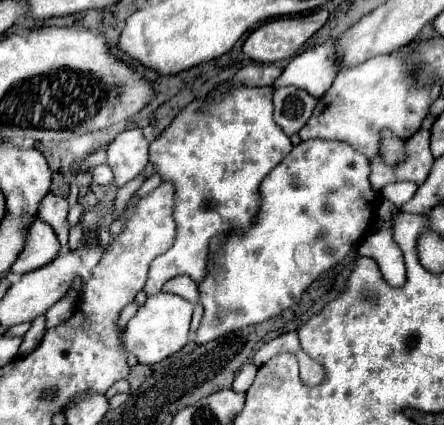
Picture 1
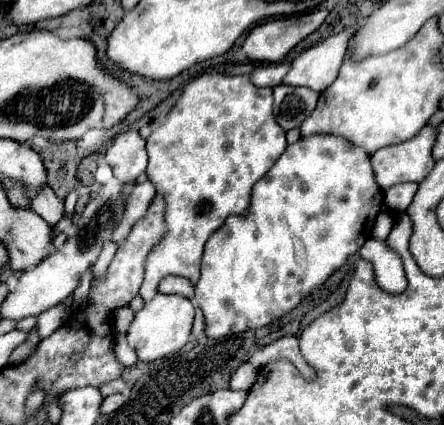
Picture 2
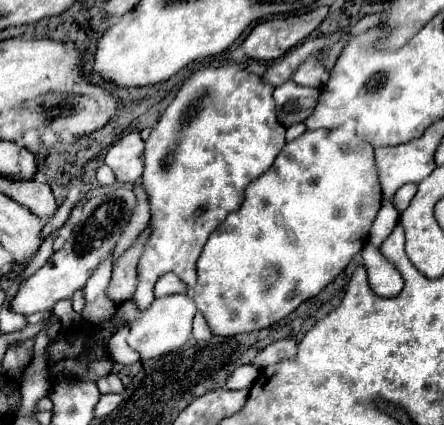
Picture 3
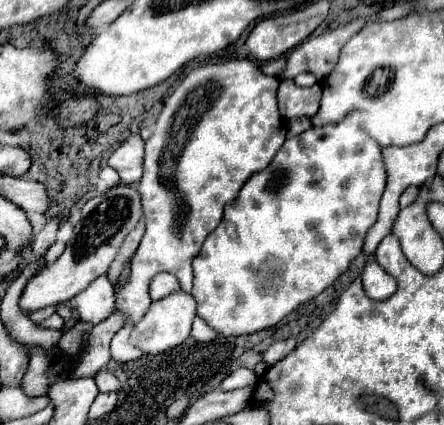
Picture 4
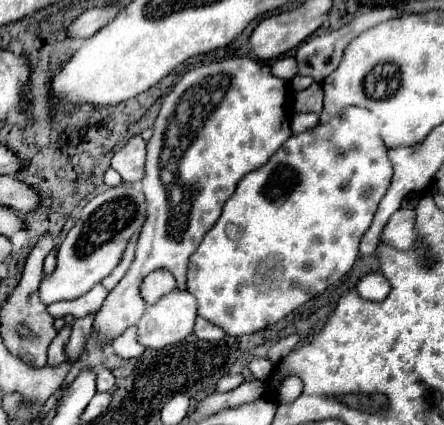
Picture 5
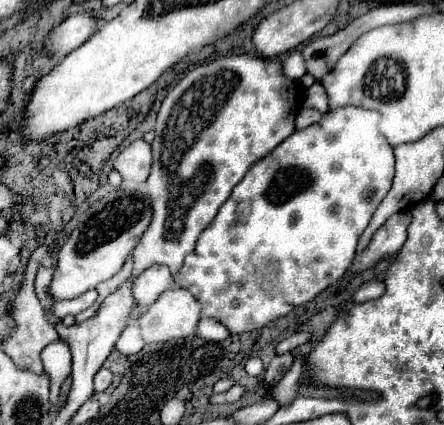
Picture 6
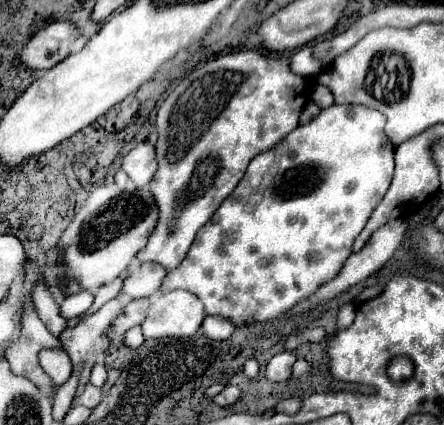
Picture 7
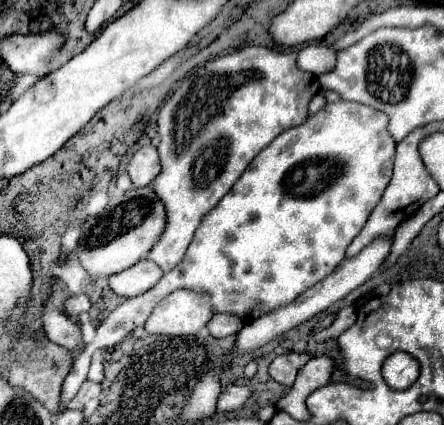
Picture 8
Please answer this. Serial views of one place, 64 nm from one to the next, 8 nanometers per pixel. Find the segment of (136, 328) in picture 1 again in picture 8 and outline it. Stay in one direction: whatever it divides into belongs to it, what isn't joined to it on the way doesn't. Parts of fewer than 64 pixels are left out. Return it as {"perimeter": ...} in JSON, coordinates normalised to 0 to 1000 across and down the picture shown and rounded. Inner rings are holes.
{"perimeter":[[[392,682],[365,701],[338,748],[324,762],[333,786],[378,786],[378,791],[437,791],[477,748],[477,725],[468,725],[464,696],[423,682]]]}

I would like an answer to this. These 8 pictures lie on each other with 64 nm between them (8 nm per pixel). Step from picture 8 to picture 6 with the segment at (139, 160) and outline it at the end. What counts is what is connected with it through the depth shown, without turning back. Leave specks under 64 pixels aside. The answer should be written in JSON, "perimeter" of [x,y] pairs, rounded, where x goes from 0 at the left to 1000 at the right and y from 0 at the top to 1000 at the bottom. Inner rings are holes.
{"perimeter":[[[311,325],[266,362],[266,372],[257,376],[257,395],[275,409],[279,424],[320,433],[333,419],[333,405],[342,391],[338,376],[342,376],[338,339]]]}

